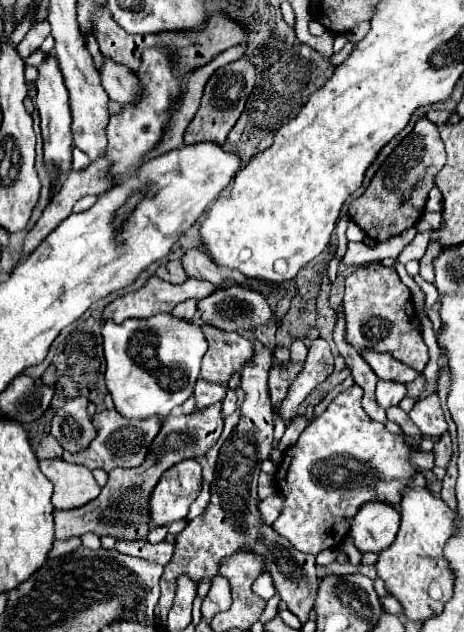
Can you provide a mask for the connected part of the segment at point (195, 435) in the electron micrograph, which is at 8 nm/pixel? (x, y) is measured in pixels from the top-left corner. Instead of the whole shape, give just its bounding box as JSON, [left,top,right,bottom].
[55,403,223,541]

